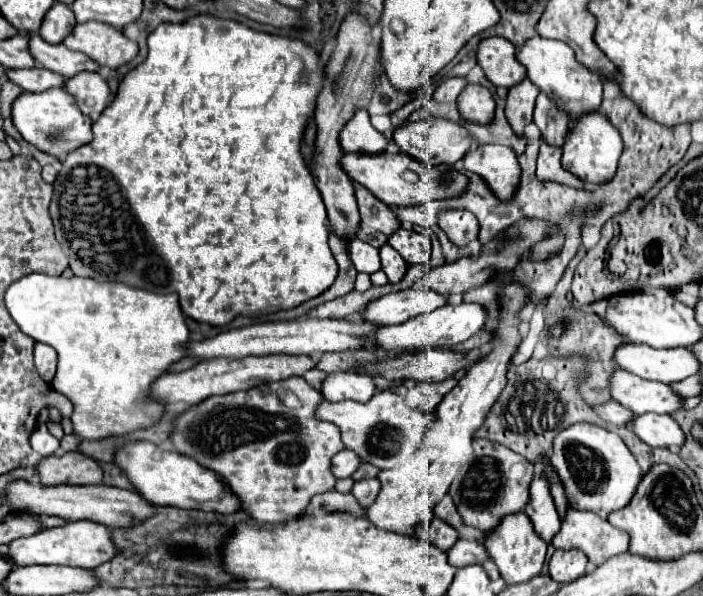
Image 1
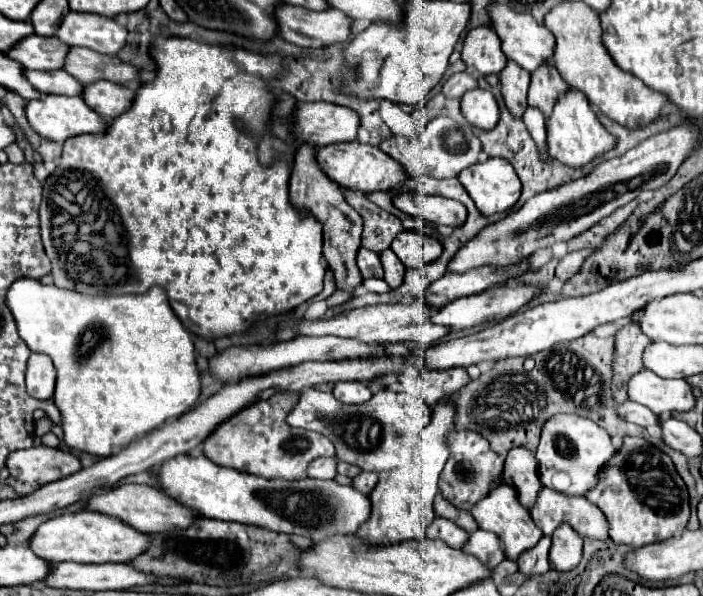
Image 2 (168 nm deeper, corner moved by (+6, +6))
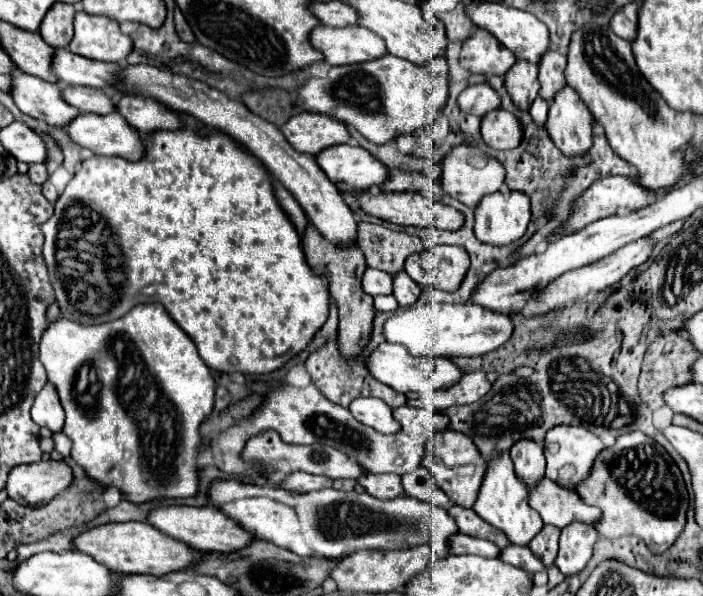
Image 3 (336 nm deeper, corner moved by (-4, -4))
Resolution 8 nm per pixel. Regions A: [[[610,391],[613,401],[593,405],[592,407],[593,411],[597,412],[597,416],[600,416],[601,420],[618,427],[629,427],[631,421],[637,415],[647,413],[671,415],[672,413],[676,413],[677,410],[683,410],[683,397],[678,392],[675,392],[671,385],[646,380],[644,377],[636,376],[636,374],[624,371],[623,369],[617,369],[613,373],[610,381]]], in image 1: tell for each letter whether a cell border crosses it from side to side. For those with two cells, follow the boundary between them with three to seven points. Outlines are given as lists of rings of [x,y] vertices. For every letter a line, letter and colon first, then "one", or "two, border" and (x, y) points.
A: two, border (613, 401), (618, 401), (637, 414)

